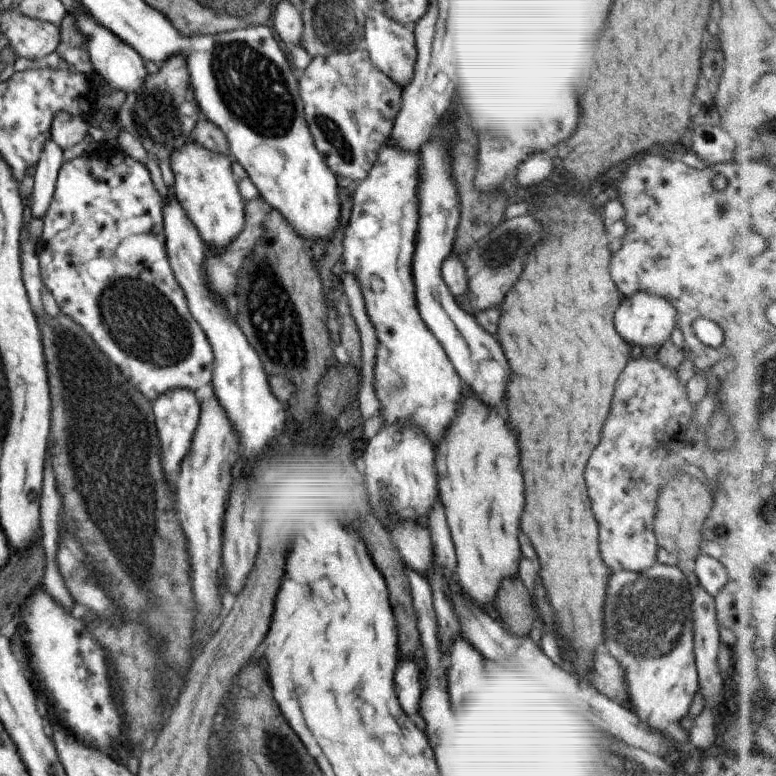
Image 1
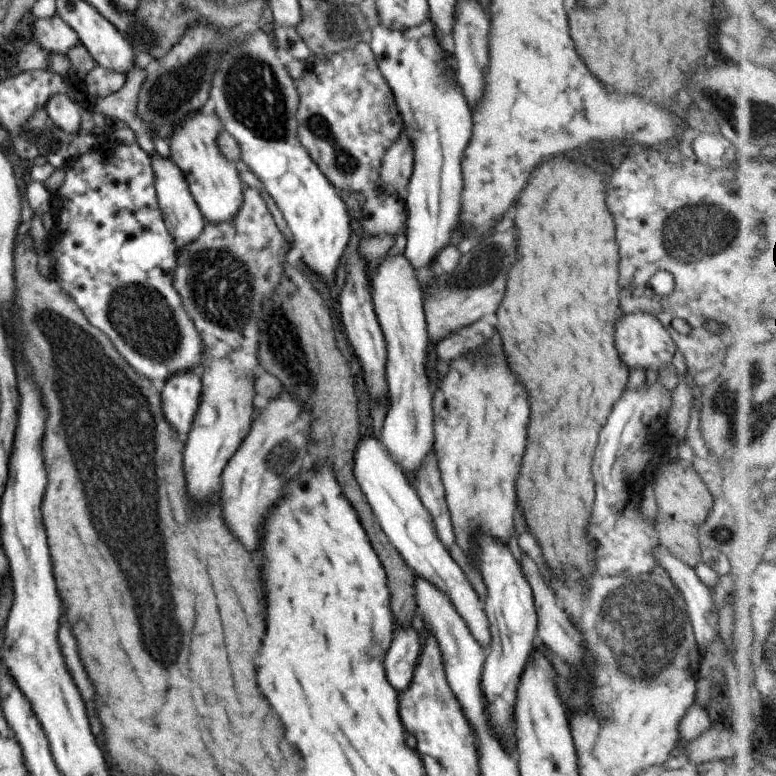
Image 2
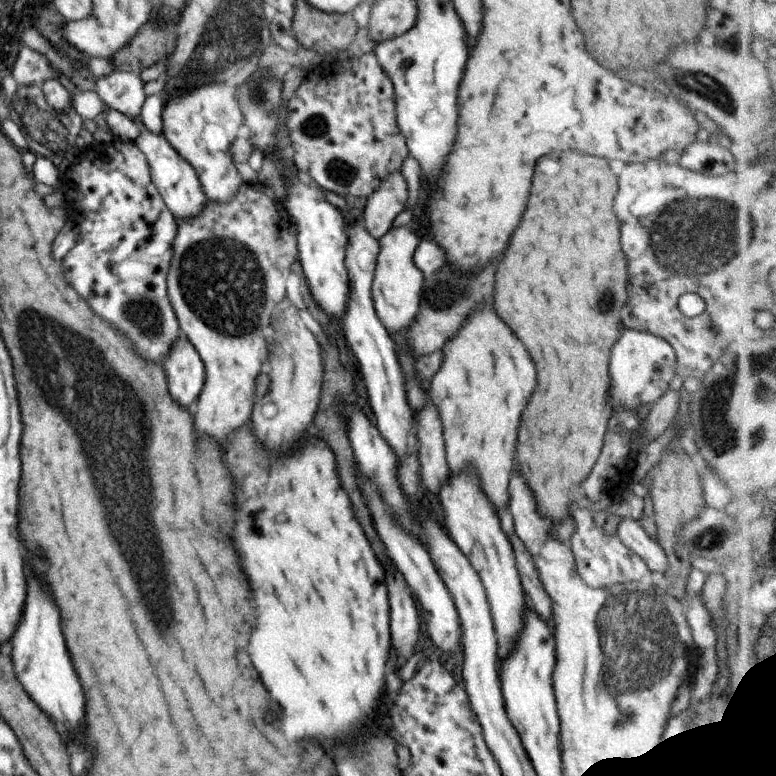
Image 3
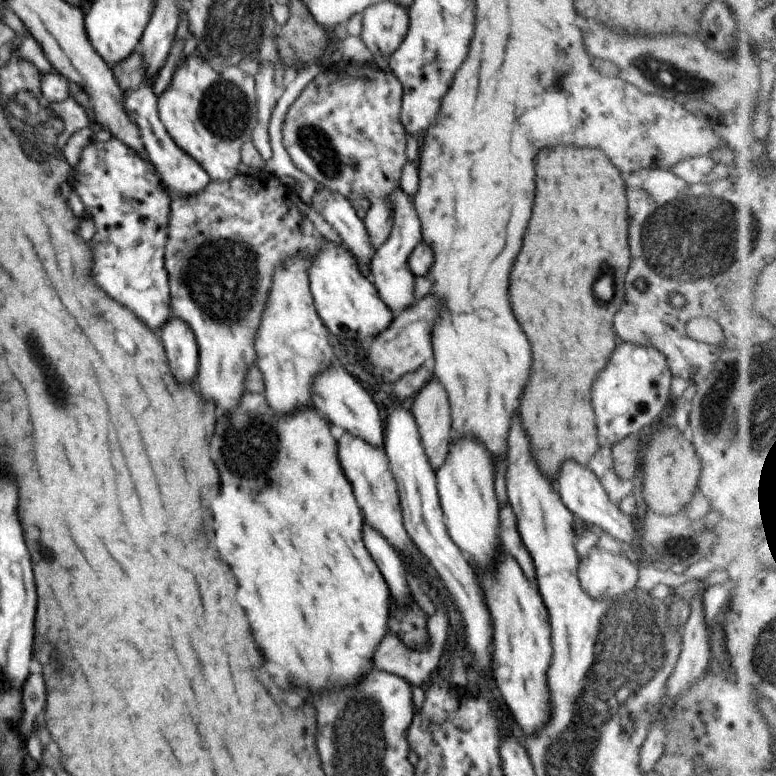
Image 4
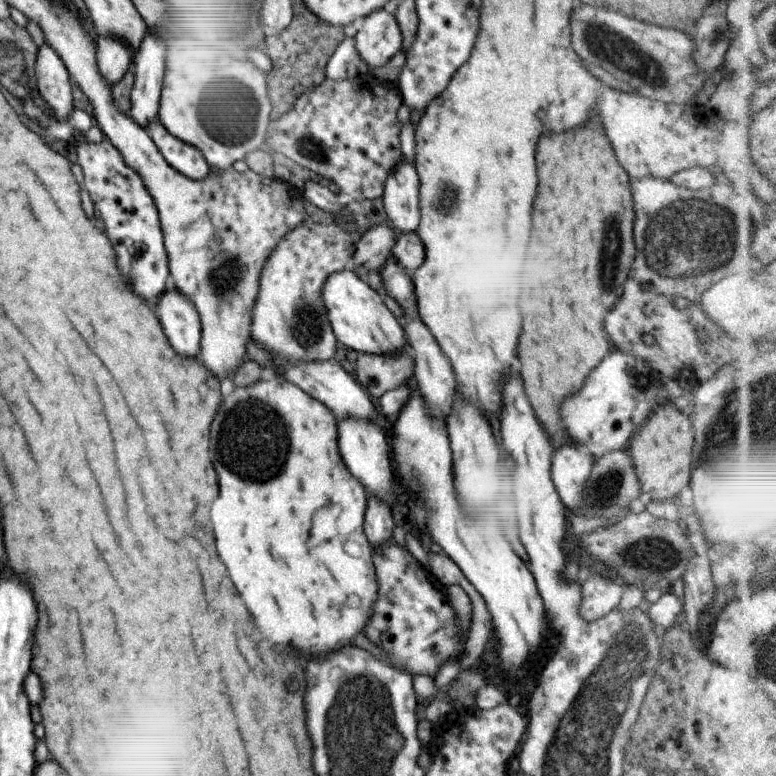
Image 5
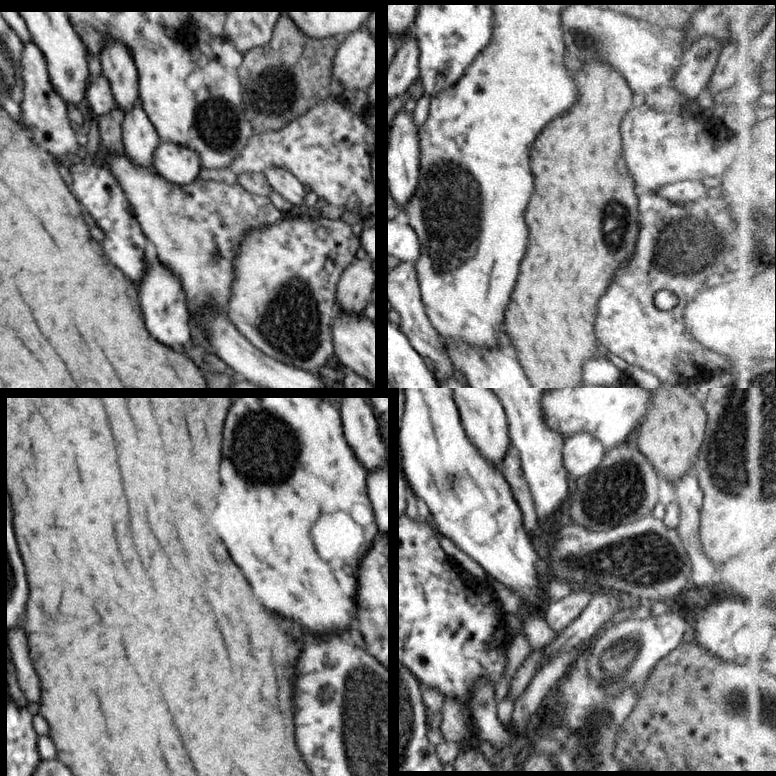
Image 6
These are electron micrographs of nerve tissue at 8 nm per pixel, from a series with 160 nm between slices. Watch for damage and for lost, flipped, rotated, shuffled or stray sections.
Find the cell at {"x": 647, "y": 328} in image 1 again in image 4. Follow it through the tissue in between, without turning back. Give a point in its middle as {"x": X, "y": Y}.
{"x": 630, "y": 395}

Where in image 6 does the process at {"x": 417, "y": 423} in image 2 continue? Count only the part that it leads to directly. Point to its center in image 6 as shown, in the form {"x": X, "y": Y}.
{"x": 402, "y": 157}

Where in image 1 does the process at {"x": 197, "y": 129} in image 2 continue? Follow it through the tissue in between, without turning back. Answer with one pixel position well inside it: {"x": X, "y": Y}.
{"x": 206, "y": 186}

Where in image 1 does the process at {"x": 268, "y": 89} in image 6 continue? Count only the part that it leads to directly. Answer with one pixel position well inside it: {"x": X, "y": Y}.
{"x": 331, "y": 26}

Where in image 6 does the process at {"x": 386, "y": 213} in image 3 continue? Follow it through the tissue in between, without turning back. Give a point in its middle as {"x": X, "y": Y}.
{"x": 354, "y": 294}

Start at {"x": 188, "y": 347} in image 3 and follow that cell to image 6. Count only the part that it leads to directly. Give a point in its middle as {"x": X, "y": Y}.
{"x": 163, "y": 300}

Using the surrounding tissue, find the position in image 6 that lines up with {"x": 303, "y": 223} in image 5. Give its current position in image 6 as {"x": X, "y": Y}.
{"x": 290, "y": 235}

